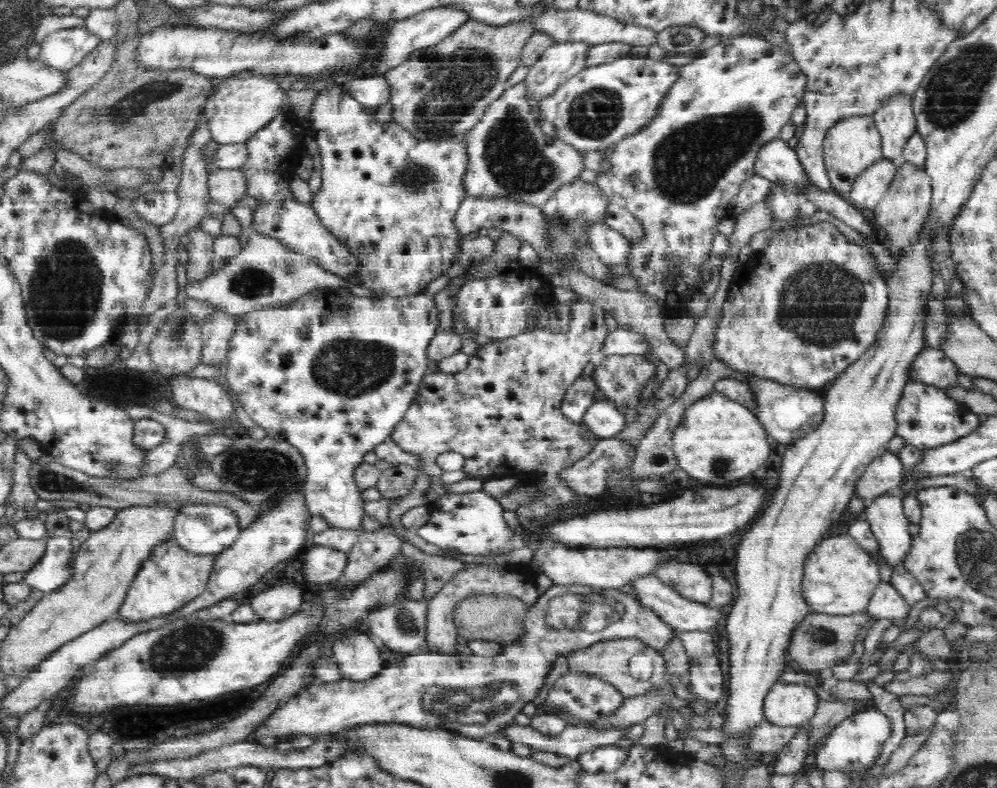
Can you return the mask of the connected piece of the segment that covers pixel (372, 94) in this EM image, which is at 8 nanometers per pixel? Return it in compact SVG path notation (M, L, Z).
M382 75L352 80L348 84L348 89L350 95L369 111L375 111L382 104L386 104L391 96L388 82Z

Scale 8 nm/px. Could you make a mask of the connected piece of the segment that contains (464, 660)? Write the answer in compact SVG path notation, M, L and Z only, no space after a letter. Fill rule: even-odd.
M542 585L536 604L530 605L527 614L526 635L517 644L501 644L501 651L493 657L480 655L444 655L425 650L408 653L394 666L383 668L378 676L356 682L342 678L336 682L320 682L306 686L292 700L276 710L272 718L258 728L256 740L262 745L274 747L276 740L288 738L290 734L339 734L344 730L356 730L363 724L396 723L420 729L446 729L473 739L491 739L508 724L514 723L522 708L532 702L542 690L546 677L553 669L558 656L567 656L576 649L588 648L596 642L616 638L639 638L650 648L662 652L676 635L676 630L664 623L650 608L645 608L634 594L624 594L618 588L594 591L591 586Z

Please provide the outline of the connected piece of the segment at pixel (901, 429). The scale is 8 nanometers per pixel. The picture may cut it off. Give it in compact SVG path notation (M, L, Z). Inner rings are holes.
M909 381L904 387L900 402L896 406L895 434L906 443L920 450L932 450L946 443L957 442L963 436L970 435L981 425L978 415L960 406L942 389L918 381Z

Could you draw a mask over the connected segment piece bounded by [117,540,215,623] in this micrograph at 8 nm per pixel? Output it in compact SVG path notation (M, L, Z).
M175 540L160 544L152 558L140 568L139 575L132 579L128 595L117 614L126 623L148 622L150 619L175 614L190 604L206 590L206 583L211 576L215 558L212 556L194 556L178 546Z

